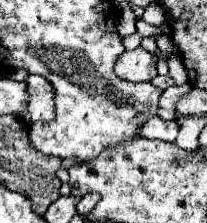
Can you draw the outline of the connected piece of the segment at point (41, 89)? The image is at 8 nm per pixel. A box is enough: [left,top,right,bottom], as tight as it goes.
[18,75,54,123]

